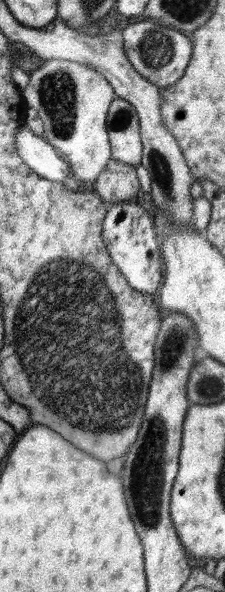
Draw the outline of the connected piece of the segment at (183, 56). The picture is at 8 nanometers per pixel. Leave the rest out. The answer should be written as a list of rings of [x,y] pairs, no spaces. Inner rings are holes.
[[[144,20],[124,27],[122,31],[125,55],[142,77],[161,89],[178,83],[182,79],[192,54],[192,42],[173,28],[163,27],[152,21]]]

